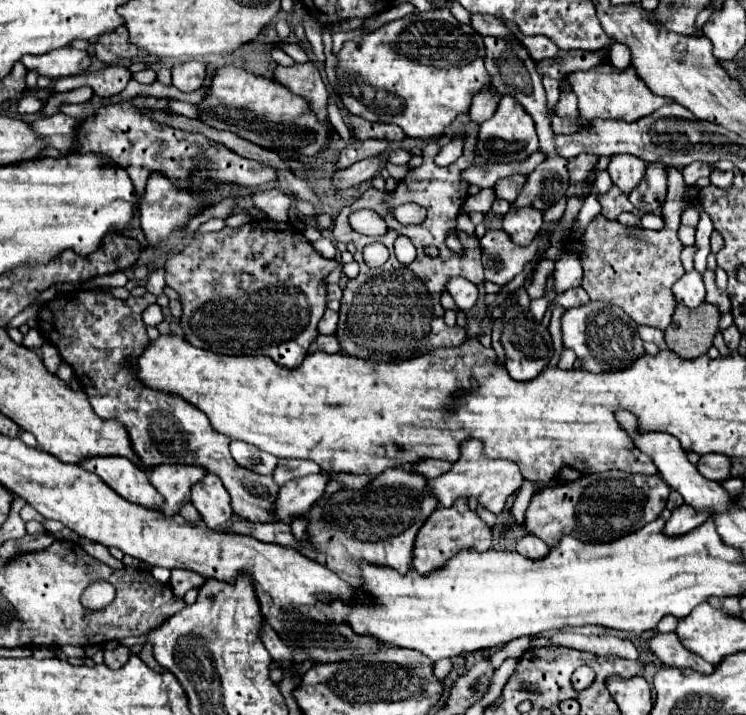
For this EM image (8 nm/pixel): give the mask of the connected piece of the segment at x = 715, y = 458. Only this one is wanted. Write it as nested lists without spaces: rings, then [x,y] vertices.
[[[704,455],[704,457],[700,457],[696,469],[706,479],[724,481],[730,477],[730,459],[724,455]]]

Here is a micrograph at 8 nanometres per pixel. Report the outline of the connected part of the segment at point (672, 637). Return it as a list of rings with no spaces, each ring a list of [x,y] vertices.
[[[654,629],[646,645],[664,665],[690,667],[702,673],[712,671],[712,663],[700,659],[700,655],[692,655],[692,651],[684,651],[684,645],[680,643],[680,639],[676,639],[676,633],[660,633]]]

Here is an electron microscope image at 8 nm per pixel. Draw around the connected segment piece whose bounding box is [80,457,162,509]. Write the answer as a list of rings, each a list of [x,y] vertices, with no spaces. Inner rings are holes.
[[[96,457],[80,463],[86,471],[96,473],[110,489],[114,489],[126,501],[156,507],[162,505],[162,495],[148,483],[148,475],[142,467],[126,457]]]

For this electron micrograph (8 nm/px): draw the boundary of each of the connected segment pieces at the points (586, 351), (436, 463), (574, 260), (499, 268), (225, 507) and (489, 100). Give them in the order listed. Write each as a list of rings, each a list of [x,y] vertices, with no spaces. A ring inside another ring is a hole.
[[[588,301],[580,307],[570,307],[560,319],[562,325],[562,343],[564,347],[572,349],[576,357],[582,363],[582,369],[592,373],[610,373],[610,371],[622,371],[630,367],[636,359],[646,355],[644,341],[638,335],[636,321],[630,319],[630,315],[604,301]]]
[[[422,459],[418,463],[412,465],[412,471],[418,473],[418,475],[424,475],[428,479],[432,477],[438,477],[449,471],[452,467],[452,463],[440,459]]]
[[[566,253],[556,261],[554,271],[554,289],[558,293],[564,293],[572,287],[578,287],[582,281],[582,265],[578,261],[578,255]]]
[[[504,229],[486,231],[480,239],[482,245],[482,263],[484,263],[484,279],[494,285],[508,285],[516,275],[524,271],[524,267],[536,257],[536,253],[550,245],[552,235],[540,233],[528,247],[520,247],[508,239]]]
[[[206,473],[206,477],[192,487],[192,505],[198,509],[210,529],[226,525],[234,515],[228,491],[212,473]]]
[[[478,93],[470,105],[470,119],[478,127],[486,119],[490,119],[496,111],[496,105],[500,101],[498,93]]]

